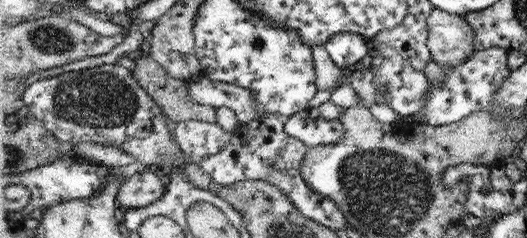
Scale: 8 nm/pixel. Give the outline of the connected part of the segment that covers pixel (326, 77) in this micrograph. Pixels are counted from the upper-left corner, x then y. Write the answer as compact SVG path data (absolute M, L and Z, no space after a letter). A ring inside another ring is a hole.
M324 46L310 47L313 51L314 69L317 71L318 90L329 90L348 82L350 73L346 68L339 68L329 56Z

